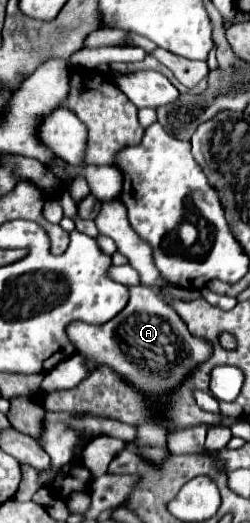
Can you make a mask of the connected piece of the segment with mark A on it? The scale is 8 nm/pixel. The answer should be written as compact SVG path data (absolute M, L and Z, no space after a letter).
M131 285L127 289L129 303L115 319L97 327L83 321L73 321L67 327L67 335L75 351L85 359L89 373L99 365L107 365L145 397L153 417L147 423L137 425L137 437L129 441L129 447L149 465L161 467L161 463L171 455L167 449L167 435L175 431L175 427L171 427L163 417L163 403L179 389L197 365L205 363L213 355L213 345L209 339L191 335L185 321L173 307L163 305L157 291L139 285Z

